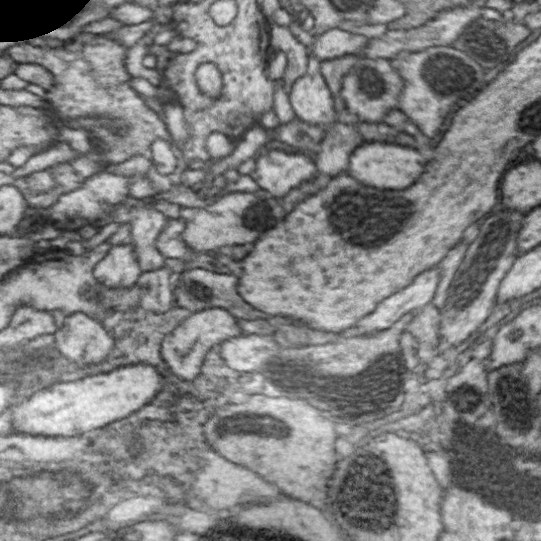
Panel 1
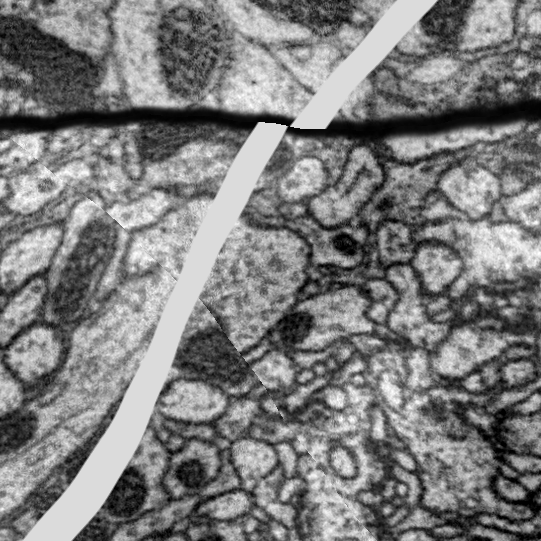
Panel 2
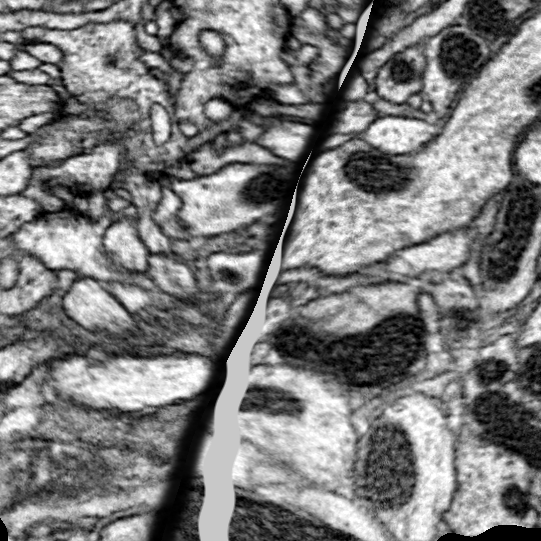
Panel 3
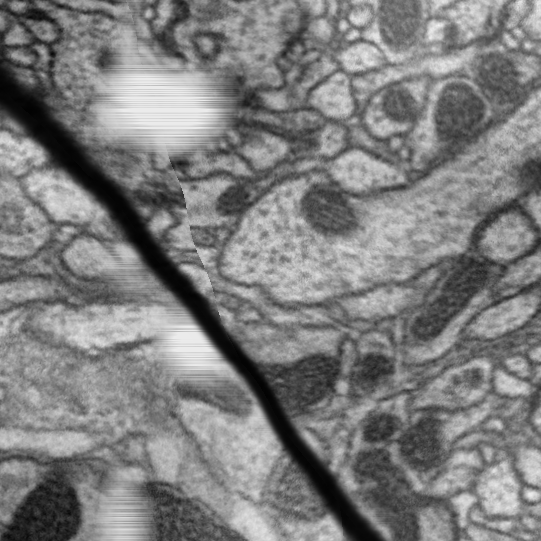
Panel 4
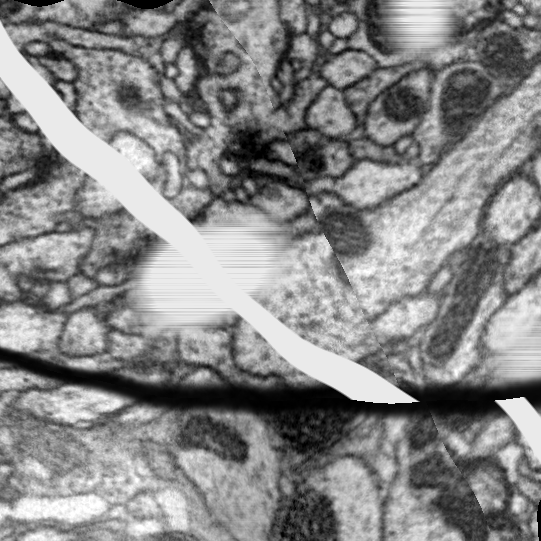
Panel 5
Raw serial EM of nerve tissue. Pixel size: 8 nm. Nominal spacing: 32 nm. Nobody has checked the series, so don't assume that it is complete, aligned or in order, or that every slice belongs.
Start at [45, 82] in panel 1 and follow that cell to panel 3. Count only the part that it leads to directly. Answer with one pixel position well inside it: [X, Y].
[46, 54]

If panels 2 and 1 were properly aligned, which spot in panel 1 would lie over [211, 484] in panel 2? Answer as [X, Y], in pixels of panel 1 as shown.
[349, 68]

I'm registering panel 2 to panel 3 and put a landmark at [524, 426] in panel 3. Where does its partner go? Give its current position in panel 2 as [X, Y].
[41, 73]

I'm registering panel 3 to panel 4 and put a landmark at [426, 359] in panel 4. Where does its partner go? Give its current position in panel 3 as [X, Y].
[513, 301]

